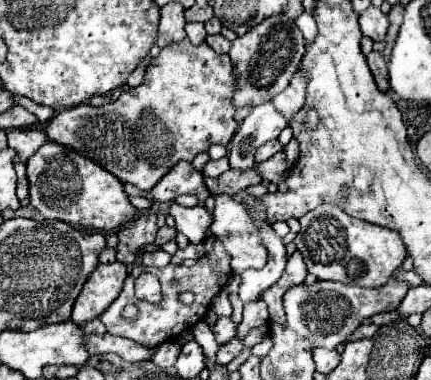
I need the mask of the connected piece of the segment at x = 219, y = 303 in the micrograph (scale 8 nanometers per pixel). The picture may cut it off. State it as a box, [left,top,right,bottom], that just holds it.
[211,290,232,316]

